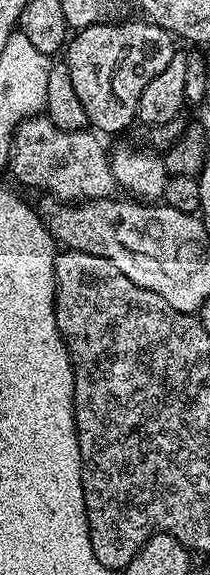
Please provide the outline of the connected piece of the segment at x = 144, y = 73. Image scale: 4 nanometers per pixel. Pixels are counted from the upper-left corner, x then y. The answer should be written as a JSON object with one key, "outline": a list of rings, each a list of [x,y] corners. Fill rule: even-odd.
{"outline":[[[150,22],[115,23],[90,24],[87,28],[79,28],[65,48],[65,63],[73,90],[77,90],[81,106],[85,106],[88,125],[100,133],[123,132],[131,123],[136,123],[141,90],[145,90],[149,81],[165,70],[169,58],[173,58],[177,50],[171,33],[161,26]]]}

